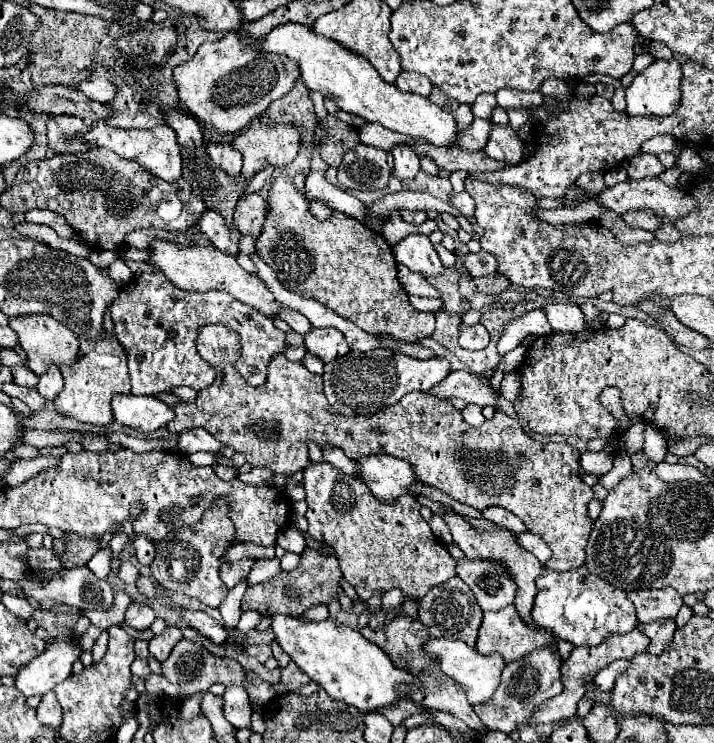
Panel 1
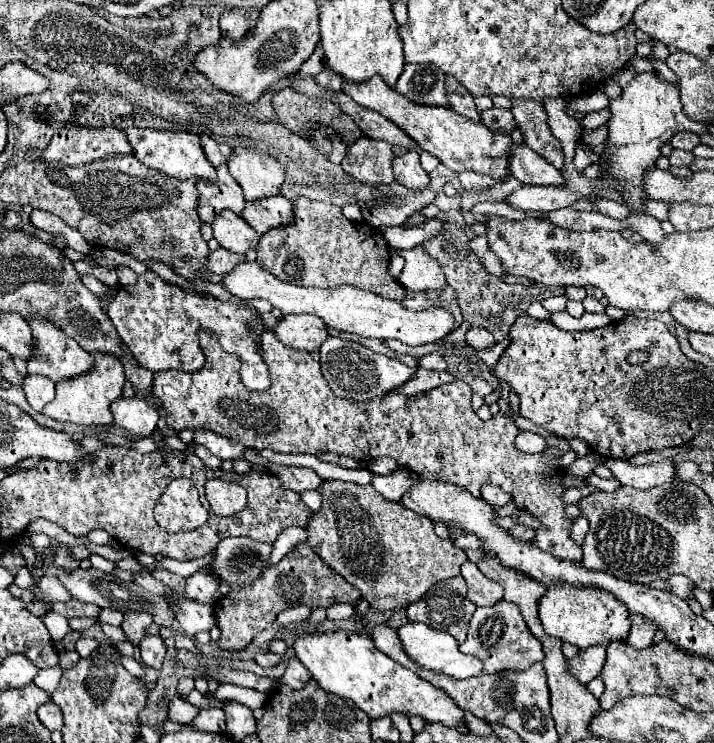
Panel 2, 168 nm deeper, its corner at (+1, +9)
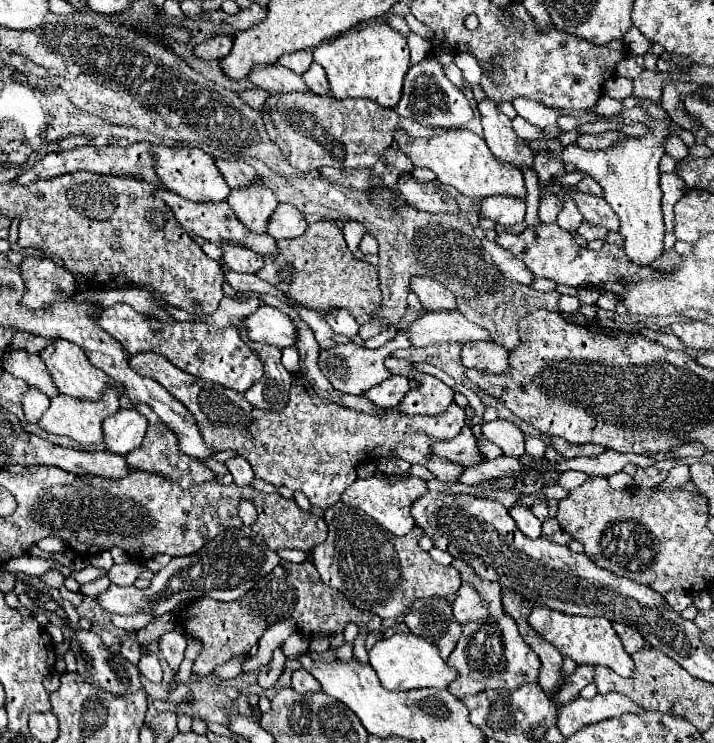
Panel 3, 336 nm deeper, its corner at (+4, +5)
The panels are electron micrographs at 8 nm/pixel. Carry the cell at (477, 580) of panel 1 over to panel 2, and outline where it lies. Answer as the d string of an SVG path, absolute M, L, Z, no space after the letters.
M466 561L462 565L462 577L468 585L468 599L474 605L492 605L504 595L504 585L494 579L488 579L482 571L478 571L476 563L472 561Z

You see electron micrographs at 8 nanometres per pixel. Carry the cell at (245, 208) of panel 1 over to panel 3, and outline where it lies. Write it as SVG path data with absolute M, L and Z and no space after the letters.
M279 205L273 213L273 219L269 221L269 235L275 239L287 239L287 237L299 237L307 229L305 215L293 207L293 205Z

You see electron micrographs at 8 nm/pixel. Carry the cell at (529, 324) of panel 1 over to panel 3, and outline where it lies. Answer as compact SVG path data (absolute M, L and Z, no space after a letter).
M561 295L561 299L559 299L559 311L573 313L579 309L580 305L581 304L577 296Z

